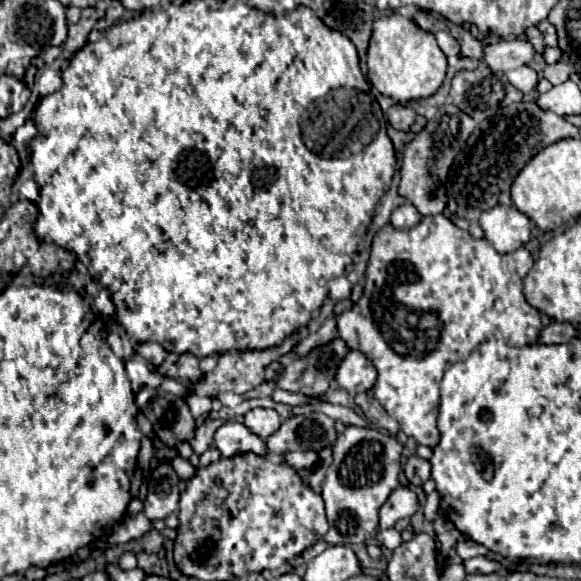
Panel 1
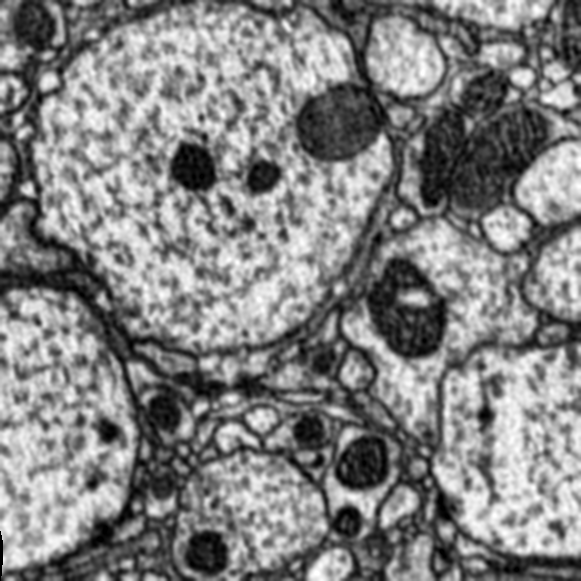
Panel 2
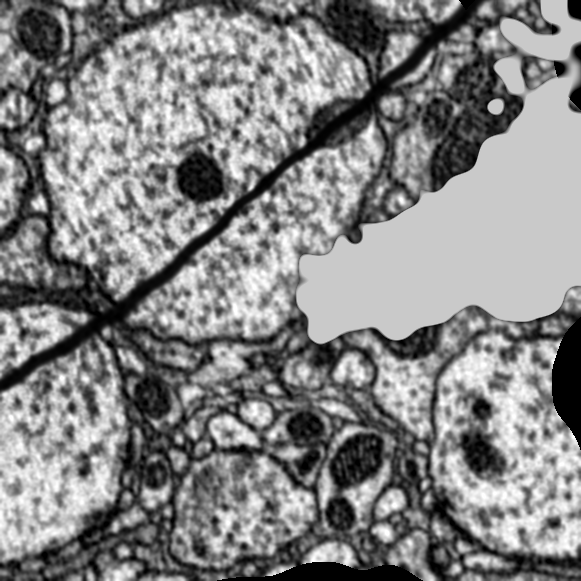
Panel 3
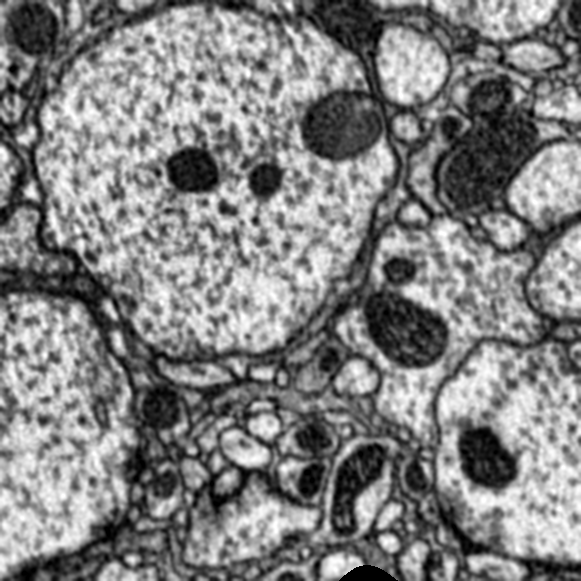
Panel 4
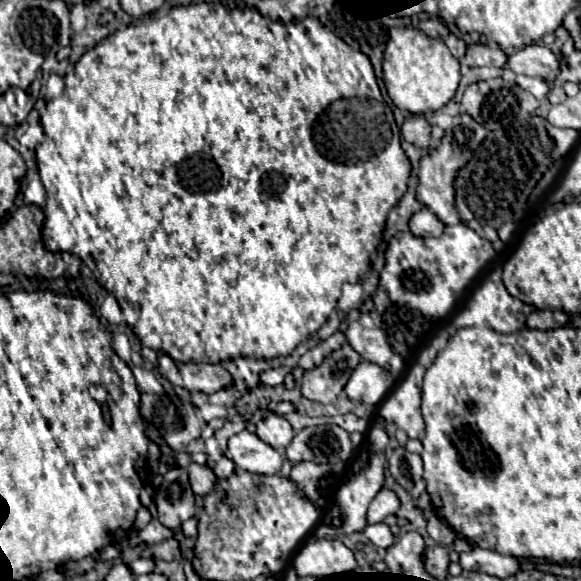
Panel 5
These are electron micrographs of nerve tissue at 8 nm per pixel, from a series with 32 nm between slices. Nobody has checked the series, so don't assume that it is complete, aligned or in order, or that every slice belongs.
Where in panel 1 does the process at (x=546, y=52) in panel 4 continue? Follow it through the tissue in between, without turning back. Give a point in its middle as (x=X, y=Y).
(x=508, y=54)

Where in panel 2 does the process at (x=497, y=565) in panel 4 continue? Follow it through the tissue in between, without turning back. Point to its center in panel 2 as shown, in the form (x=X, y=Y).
(x=474, y=565)

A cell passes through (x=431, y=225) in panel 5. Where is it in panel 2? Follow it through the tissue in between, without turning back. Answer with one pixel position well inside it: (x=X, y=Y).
(x=403, y=219)

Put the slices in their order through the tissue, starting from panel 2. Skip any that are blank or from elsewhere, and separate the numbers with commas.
2, 1, 3, 5, 4

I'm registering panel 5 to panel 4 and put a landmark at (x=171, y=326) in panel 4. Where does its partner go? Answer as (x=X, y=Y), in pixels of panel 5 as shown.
(x=177, y=330)

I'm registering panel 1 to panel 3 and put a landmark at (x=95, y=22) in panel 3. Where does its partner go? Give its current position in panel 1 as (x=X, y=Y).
(x=90, y=15)

